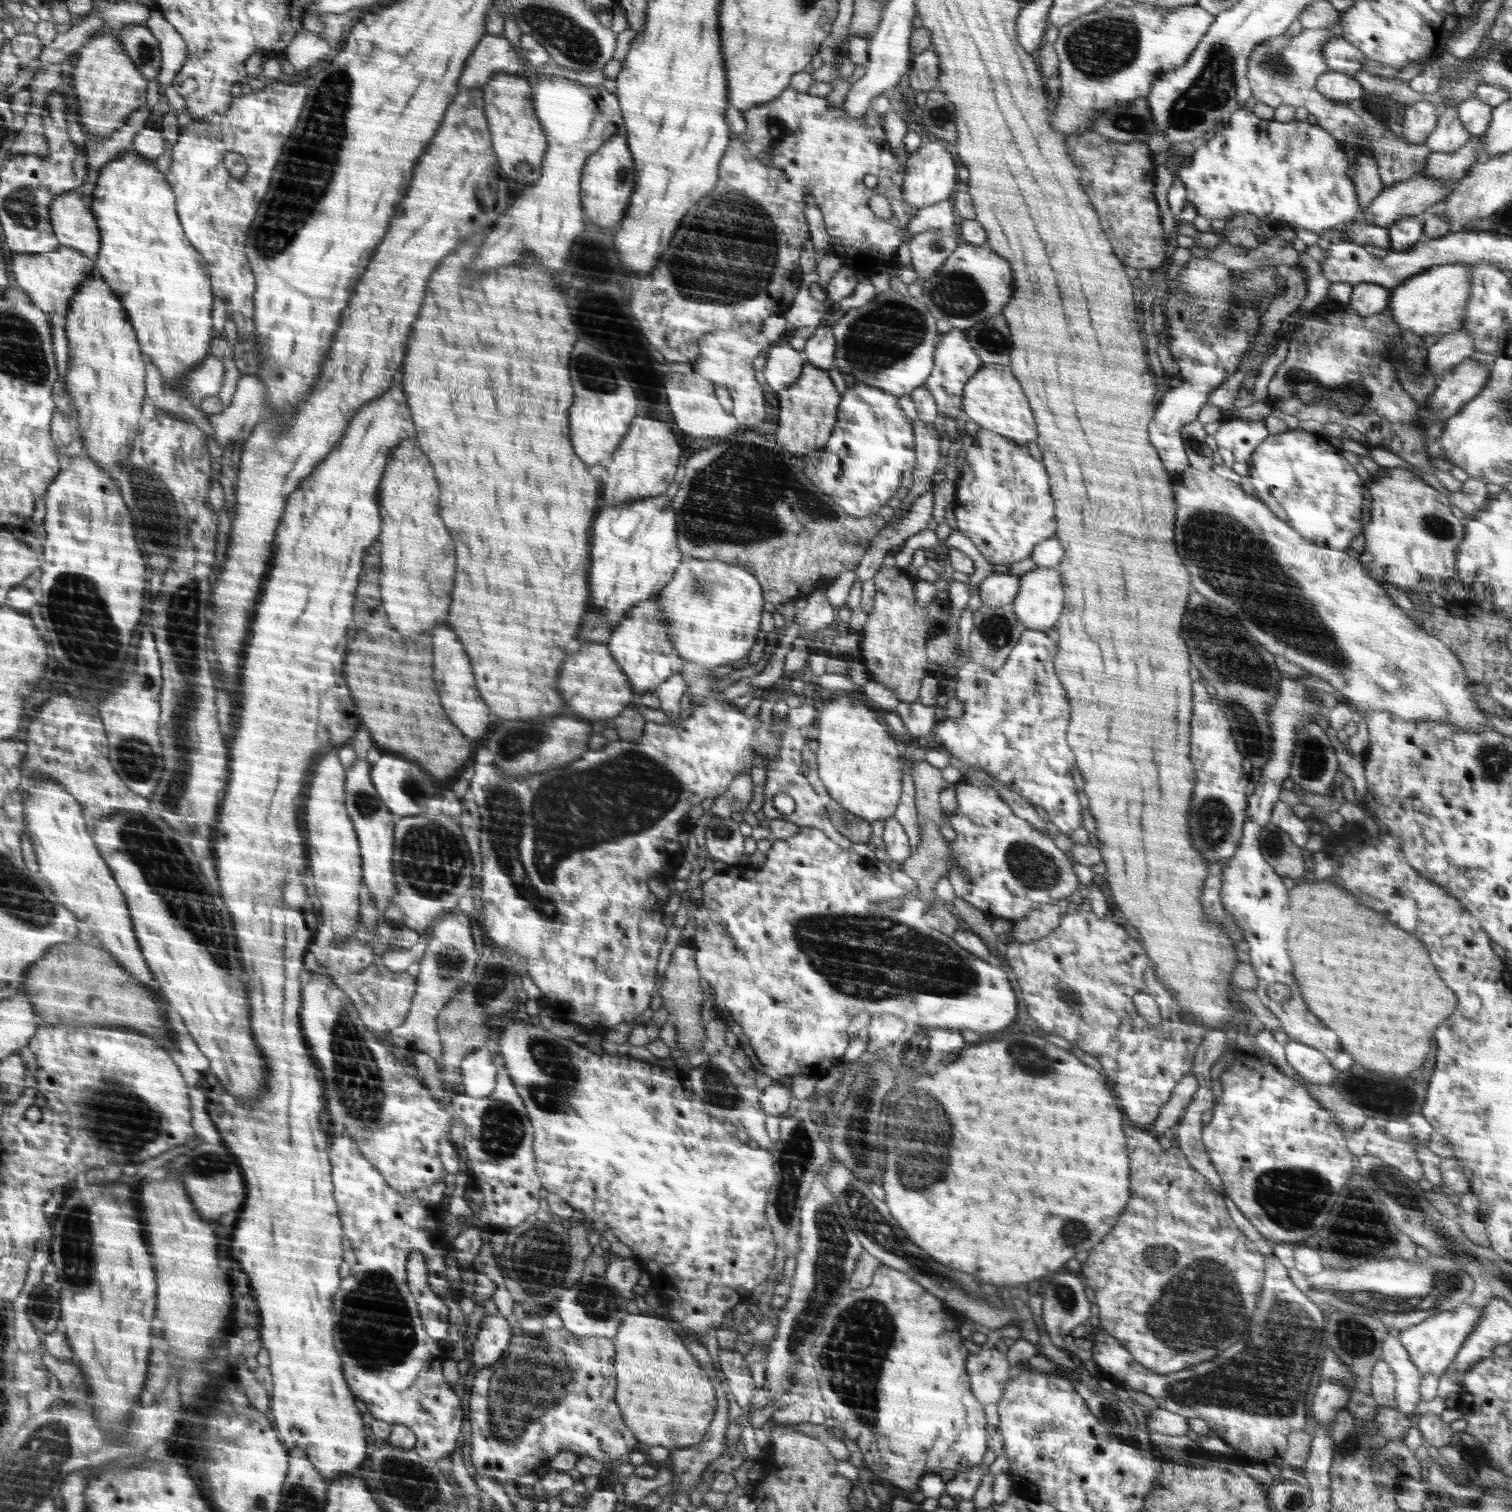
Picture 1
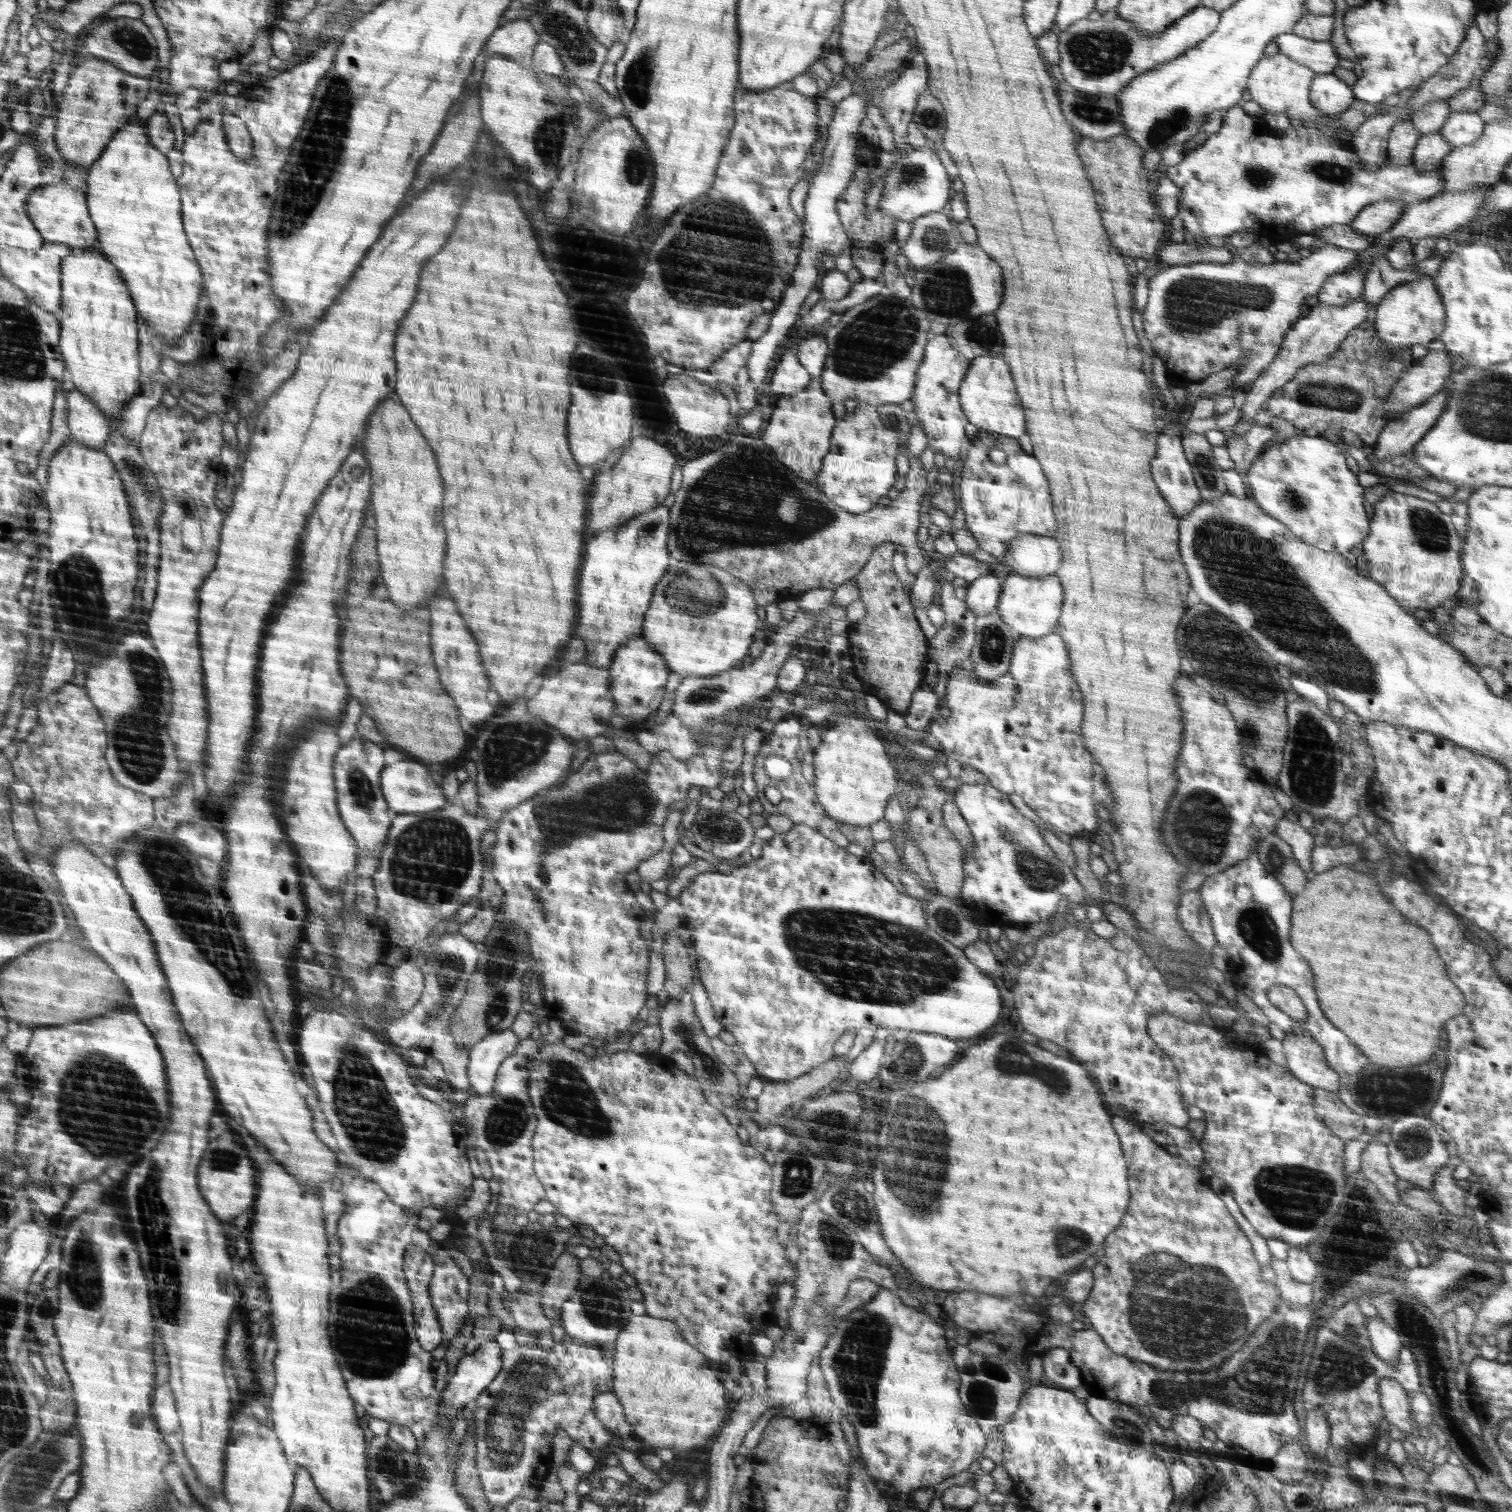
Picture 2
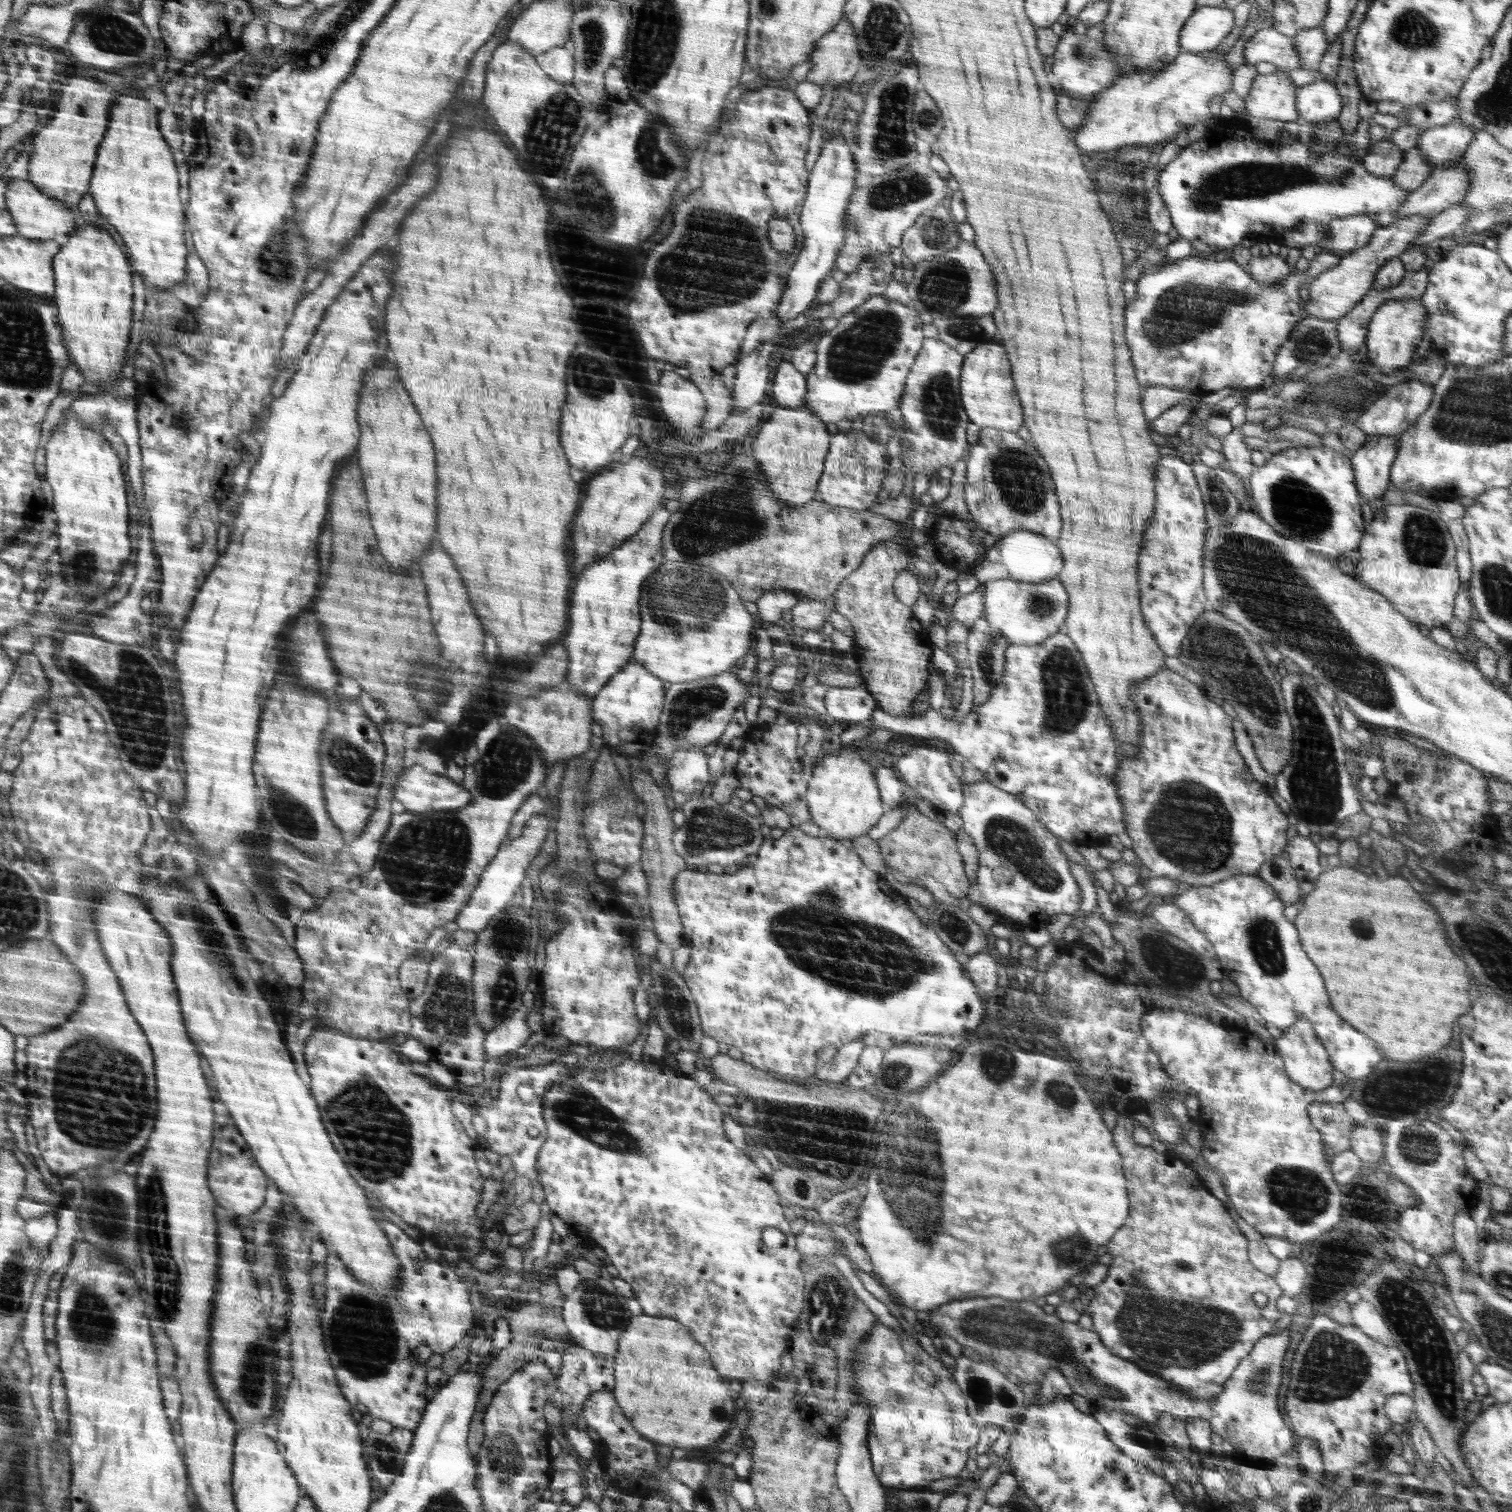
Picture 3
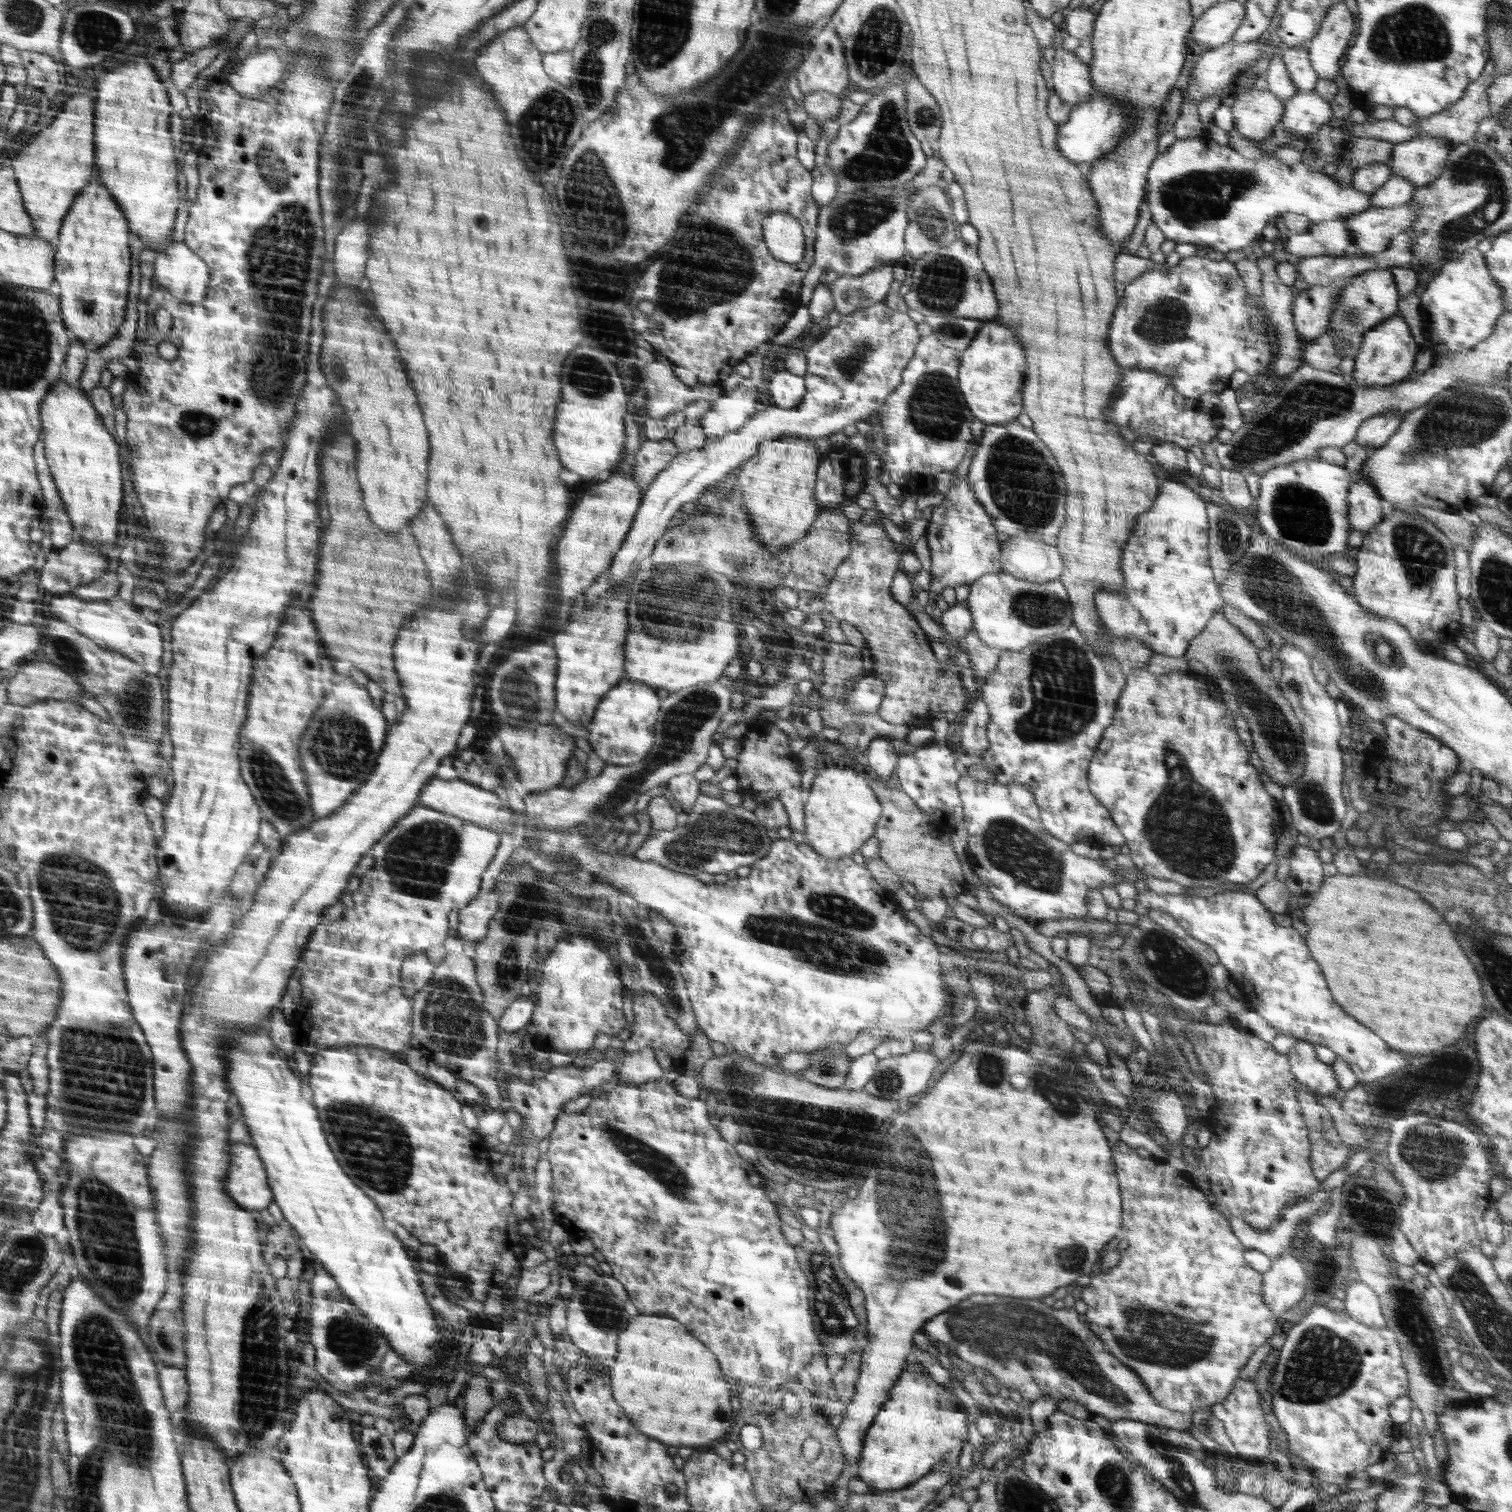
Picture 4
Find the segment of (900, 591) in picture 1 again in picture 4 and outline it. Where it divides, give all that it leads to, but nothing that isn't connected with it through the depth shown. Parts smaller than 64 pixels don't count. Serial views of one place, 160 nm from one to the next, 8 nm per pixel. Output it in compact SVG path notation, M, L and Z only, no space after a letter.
M856 521L852 526L852 552L848 558L838 566L832 582L828 584L825 597L822 599L824 610L828 610L839 622L847 622L855 626L865 638L865 648L870 650L874 659L872 673L878 675L884 681L885 691L881 705L877 713L880 718L893 724L915 724L916 727L928 725L934 716L934 712L960 712L966 706L966 692L960 684L959 666L954 664L953 658L948 657L946 666L941 667L932 649L926 634L918 626L918 622L910 616L910 612L898 604L897 600L890 596L890 586L893 586L892 578L898 572L900 566L900 554L894 548L894 542L888 540L886 532L880 525L864 525Z

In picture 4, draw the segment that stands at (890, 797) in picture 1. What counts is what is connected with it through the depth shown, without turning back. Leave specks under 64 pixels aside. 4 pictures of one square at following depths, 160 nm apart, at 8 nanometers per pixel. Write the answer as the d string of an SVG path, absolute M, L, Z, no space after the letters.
M821 766L812 782L809 790L809 797L804 806L804 817L806 832L805 838L812 845L818 855L825 856L826 859L842 859L852 857L856 850L873 836L874 830L877 829L877 823L881 819L881 802L878 800L876 792L870 785L870 777L864 779L853 767L845 766Z

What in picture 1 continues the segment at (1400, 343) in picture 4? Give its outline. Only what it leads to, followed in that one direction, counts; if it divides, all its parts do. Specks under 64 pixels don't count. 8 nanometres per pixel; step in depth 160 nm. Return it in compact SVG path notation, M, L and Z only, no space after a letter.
M1439 264L1406 279L1400 286L1391 289L1387 310L1392 312L1394 323L1404 331L1412 331L1419 337L1428 334L1445 335L1462 329L1466 303L1469 299L1470 264Z

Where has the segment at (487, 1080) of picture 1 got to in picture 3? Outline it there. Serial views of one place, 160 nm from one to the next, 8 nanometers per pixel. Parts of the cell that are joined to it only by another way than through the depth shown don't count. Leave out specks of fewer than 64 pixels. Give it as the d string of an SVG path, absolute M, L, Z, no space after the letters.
M523 1004L512 1017L501 1022L485 1033L486 1058L502 1056L520 1048L532 1036L533 1030L527 1025L528 1008Z

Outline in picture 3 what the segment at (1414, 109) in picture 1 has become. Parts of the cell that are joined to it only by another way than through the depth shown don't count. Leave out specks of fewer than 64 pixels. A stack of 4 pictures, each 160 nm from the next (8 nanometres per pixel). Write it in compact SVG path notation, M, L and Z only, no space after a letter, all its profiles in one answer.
M1384 140L1370 144L1367 156L1361 163L1370 174L1389 178L1398 170L1404 157L1405 153L1401 148L1394 146L1389 140Z

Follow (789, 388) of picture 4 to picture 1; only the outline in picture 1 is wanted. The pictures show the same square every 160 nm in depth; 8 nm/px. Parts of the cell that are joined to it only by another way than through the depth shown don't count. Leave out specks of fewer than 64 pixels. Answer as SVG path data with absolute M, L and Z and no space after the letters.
M771 344L766 367L759 373L760 379L780 394L801 378L806 360L803 352L794 350L791 344Z

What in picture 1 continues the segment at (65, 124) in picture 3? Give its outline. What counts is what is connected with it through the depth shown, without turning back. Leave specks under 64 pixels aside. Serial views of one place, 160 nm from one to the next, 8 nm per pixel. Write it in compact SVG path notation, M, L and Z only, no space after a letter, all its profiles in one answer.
M116 32L88 40L78 53L72 74L78 116L87 143L97 144L108 140L106 136L113 136L120 126L124 127L126 118L146 102L146 77L129 57Z

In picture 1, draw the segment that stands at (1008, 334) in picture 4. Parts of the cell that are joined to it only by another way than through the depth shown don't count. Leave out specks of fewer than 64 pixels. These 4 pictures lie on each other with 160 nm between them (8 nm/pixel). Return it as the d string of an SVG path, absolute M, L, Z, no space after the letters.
M983 364L979 372L966 382L962 408L968 421L976 422L982 428L997 431L998 434L1011 438L1022 446L1026 447L1029 442L1036 440L1037 426L1032 409L1022 391L1022 386L1008 365Z

